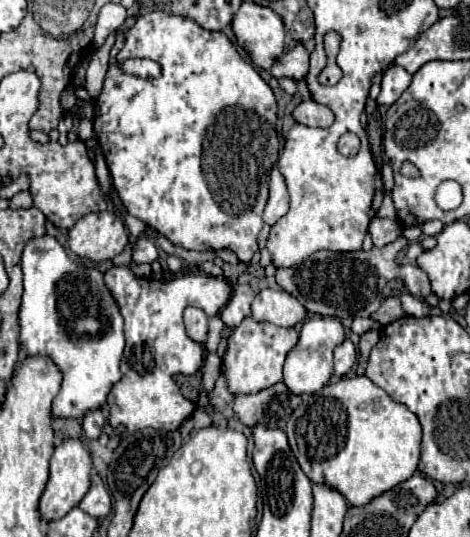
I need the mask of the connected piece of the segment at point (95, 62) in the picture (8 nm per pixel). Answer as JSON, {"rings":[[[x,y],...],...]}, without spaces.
{"rings":[[[112,32],[106,38],[106,42],[90,58],[90,66],[86,70],[86,90],[88,90],[90,98],[96,98],[102,90],[104,76],[106,76],[106,70],[108,70],[108,54],[110,54],[114,42],[116,42],[116,32]]]}

